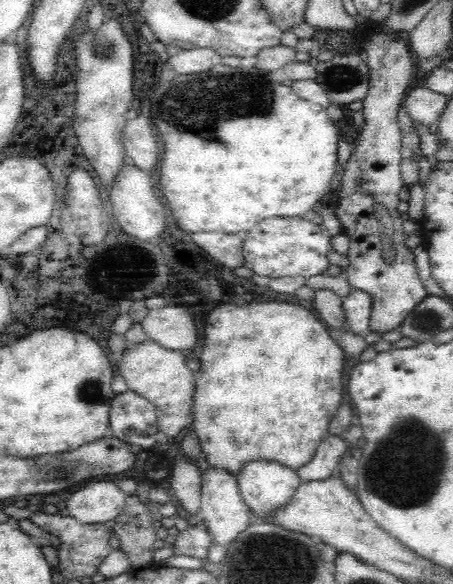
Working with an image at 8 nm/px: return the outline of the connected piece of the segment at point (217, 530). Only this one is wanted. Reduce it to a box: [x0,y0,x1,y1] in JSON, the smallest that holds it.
[198,468,251,565]

